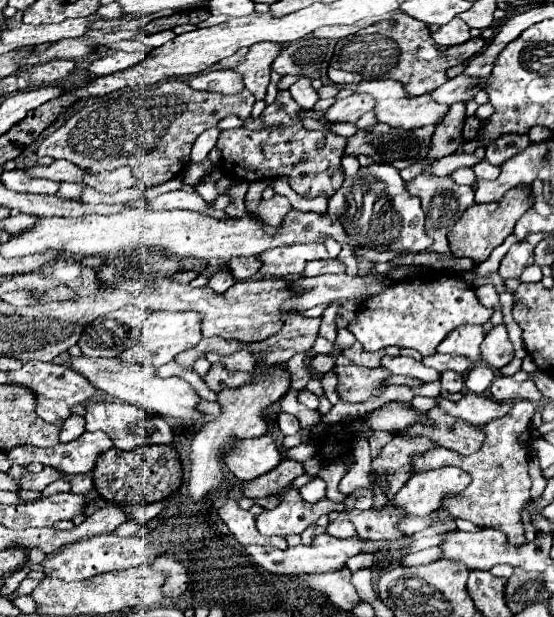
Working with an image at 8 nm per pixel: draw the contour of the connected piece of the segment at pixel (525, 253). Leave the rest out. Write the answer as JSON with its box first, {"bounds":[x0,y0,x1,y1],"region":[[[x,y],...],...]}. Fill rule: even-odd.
{"bounds":[498,240,534,280],"region":[[[526,240],[514,244],[514,246],[508,250],[508,254],[504,256],[498,274],[500,274],[504,280],[506,280],[506,278],[520,278],[524,266],[528,266],[528,264],[534,262],[534,260],[532,260],[532,250],[534,250],[534,248],[532,248]]]}

